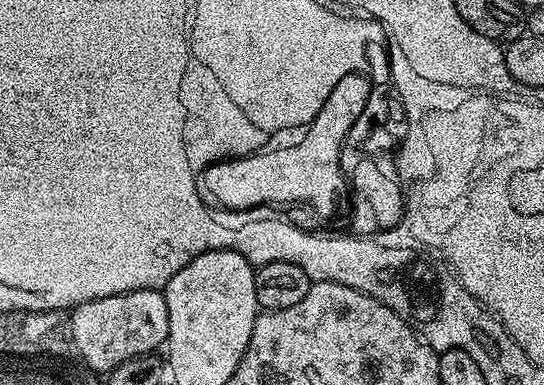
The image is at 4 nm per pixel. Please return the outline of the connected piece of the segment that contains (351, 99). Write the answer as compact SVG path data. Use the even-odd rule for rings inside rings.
M367 74L342 77L330 93L327 110L322 119L317 120L317 128L312 129L308 139L292 151L262 153L256 163L248 165L226 165L213 168L211 175L226 175L228 181L208 181L210 191L220 199L219 208L246 210L263 207L266 204L305 203L320 215L332 215L340 207L340 194L346 191L346 171L340 167L340 154L345 147L345 139L351 126L365 114L368 98L372 95L372 83Z

